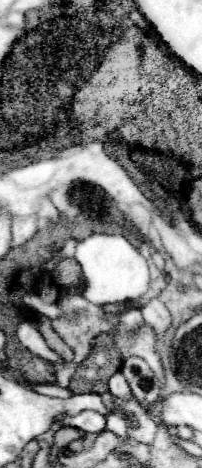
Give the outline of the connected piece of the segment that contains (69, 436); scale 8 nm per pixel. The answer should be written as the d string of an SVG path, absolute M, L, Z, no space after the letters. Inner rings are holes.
M60 428L54 434L54 446L64 448L64 446L68 446L70 442L74 442L74 440L78 440L82 436L84 436L84 432L78 430L78 428Z

